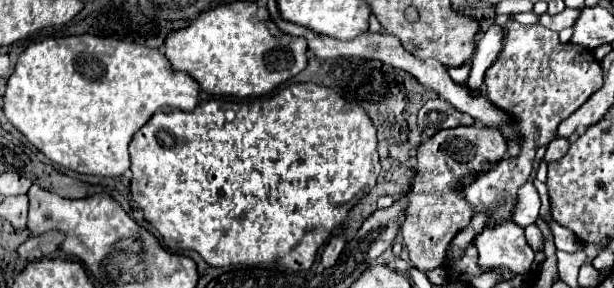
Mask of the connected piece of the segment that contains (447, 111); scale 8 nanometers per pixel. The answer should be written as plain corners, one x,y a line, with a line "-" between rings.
434,99
426,101
418,113
418,127
422,131
422,139
430,139
430,135
442,131
442,129
452,129
458,125
472,125
474,119
466,113
460,113
454,109
444,99

